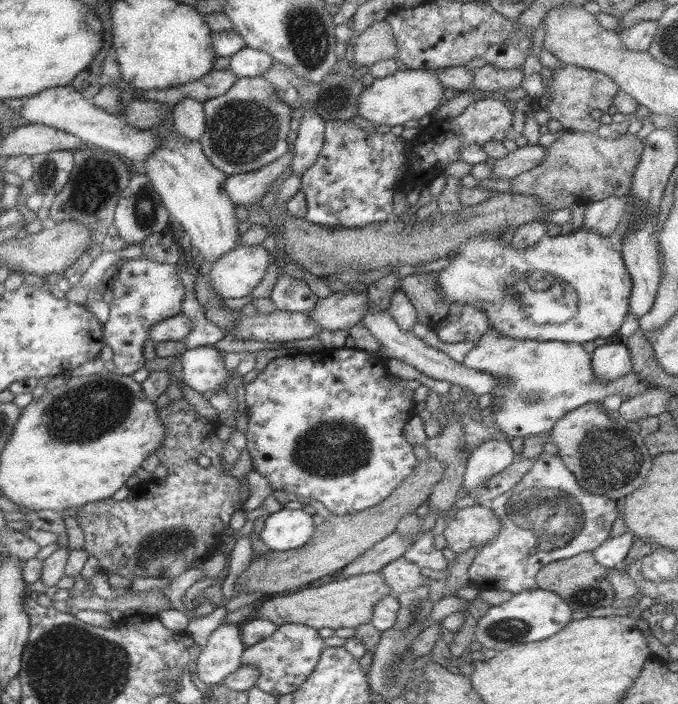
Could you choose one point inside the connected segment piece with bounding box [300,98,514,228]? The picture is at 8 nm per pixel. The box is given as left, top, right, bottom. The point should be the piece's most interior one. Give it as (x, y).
(351, 184)

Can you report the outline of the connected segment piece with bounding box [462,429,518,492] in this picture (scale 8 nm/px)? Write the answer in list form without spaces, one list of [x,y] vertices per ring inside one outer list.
[[[498,429],[498,432],[502,432],[500,437],[481,440],[468,456],[462,482],[468,492],[486,483],[516,460],[518,455],[510,445],[510,437],[502,429]]]

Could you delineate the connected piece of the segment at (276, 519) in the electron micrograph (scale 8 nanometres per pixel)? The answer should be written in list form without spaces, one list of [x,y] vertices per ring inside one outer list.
[[[285,506],[279,512],[268,515],[259,538],[270,551],[298,549],[310,541],[316,526],[313,511],[306,506],[292,509]]]

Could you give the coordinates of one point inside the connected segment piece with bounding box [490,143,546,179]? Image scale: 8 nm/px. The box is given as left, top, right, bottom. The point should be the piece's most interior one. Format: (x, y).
(526, 157)

